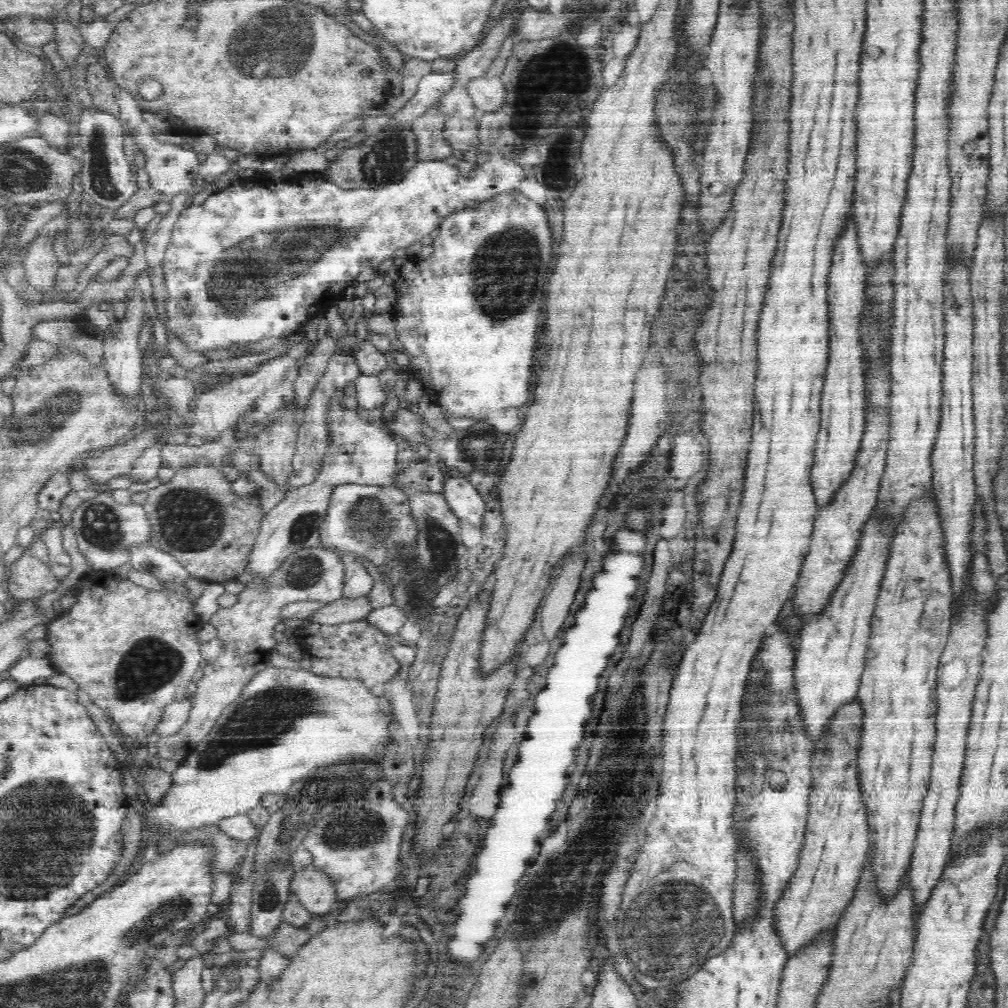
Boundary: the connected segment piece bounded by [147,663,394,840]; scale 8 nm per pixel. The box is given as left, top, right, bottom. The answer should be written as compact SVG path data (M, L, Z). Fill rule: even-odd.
M271 663L266 668L258 668L238 692L236 700L226 705L208 736L198 743L197 750L190 752L171 774L172 786L160 804L153 806L154 812L147 812L150 840L152 829L159 827L170 827L176 837L181 830L216 824L220 819L248 813L260 804L264 794L283 794L292 782L316 766L334 764L338 760L346 763L364 758L379 761L390 742L388 725L394 720L390 712L389 701L374 696L371 689L360 681L317 675L303 668L279 668ZM379 744L384 745L382 752L378 752Z

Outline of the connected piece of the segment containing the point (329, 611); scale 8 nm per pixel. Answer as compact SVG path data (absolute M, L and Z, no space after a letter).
M360 594L356 598L343 596L334 602L328 603L324 608L313 613L313 619L322 624L338 624L366 618L372 610L372 605L367 594Z

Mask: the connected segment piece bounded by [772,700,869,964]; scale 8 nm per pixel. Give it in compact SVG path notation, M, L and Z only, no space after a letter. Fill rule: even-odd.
M857 700L834 716L832 729L834 739L831 740L831 751L826 752L827 755L820 751L818 755L812 756L808 815L804 841L796 860L796 870L792 872L785 888L780 891L780 896L772 908L772 932L776 935L776 942L780 943L780 950L785 953L787 964L800 956L808 956L812 947L828 943L828 940L834 938L840 921L859 889L860 876L865 870L866 853L869 850L864 803L861 802L860 791L857 790L856 763L853 762L856 760L857 732L860 729L860 705Z

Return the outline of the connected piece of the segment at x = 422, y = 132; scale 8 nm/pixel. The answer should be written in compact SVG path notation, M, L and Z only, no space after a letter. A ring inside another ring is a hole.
M434 106L410 124L416 135L414 157L417 162L442 161L452 155L453 148L442 139L442 128L446 119L447 117L436 113Z

